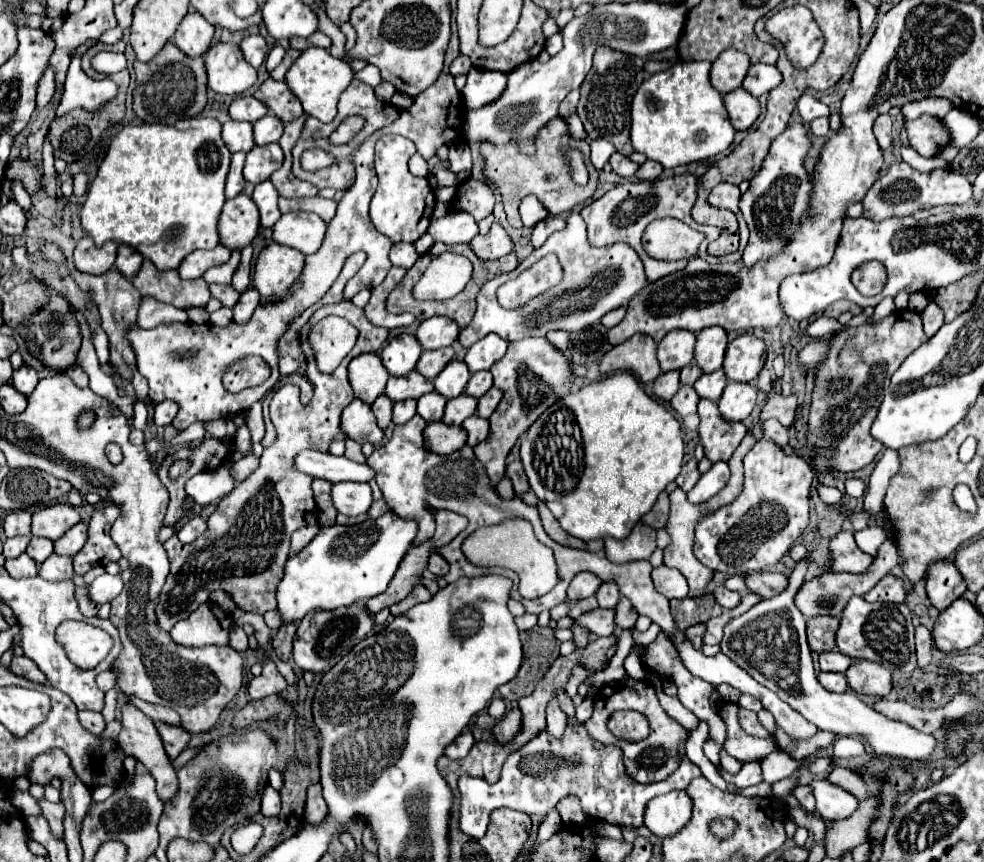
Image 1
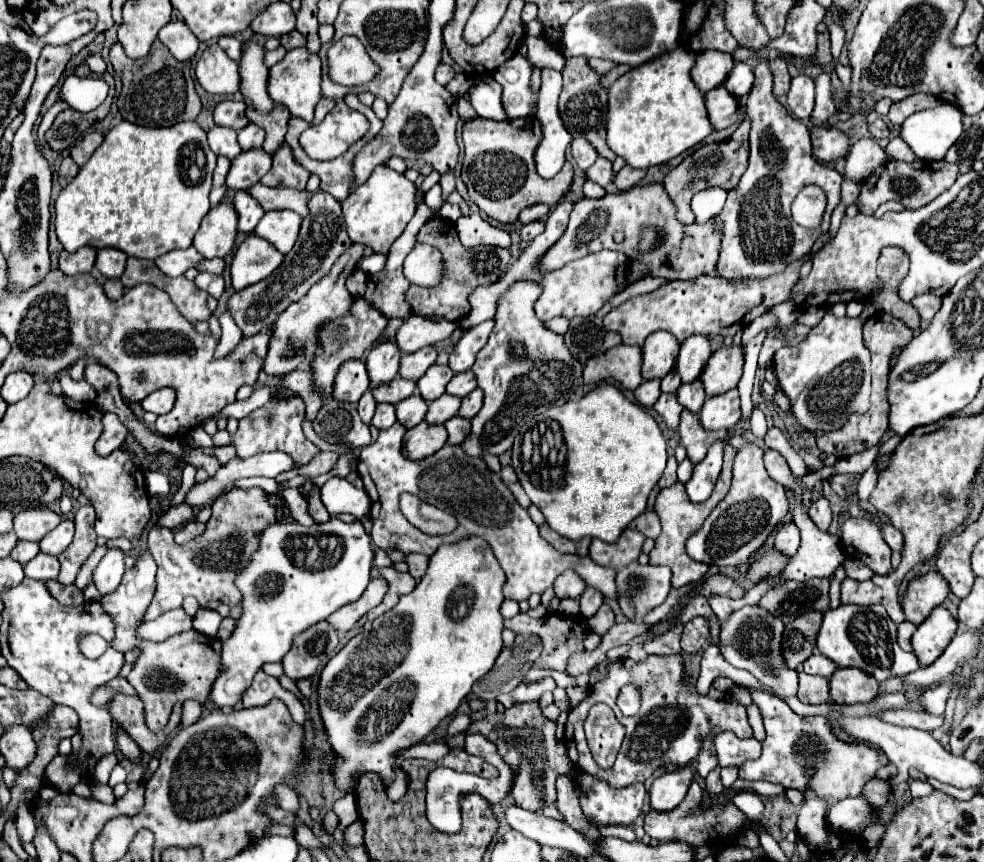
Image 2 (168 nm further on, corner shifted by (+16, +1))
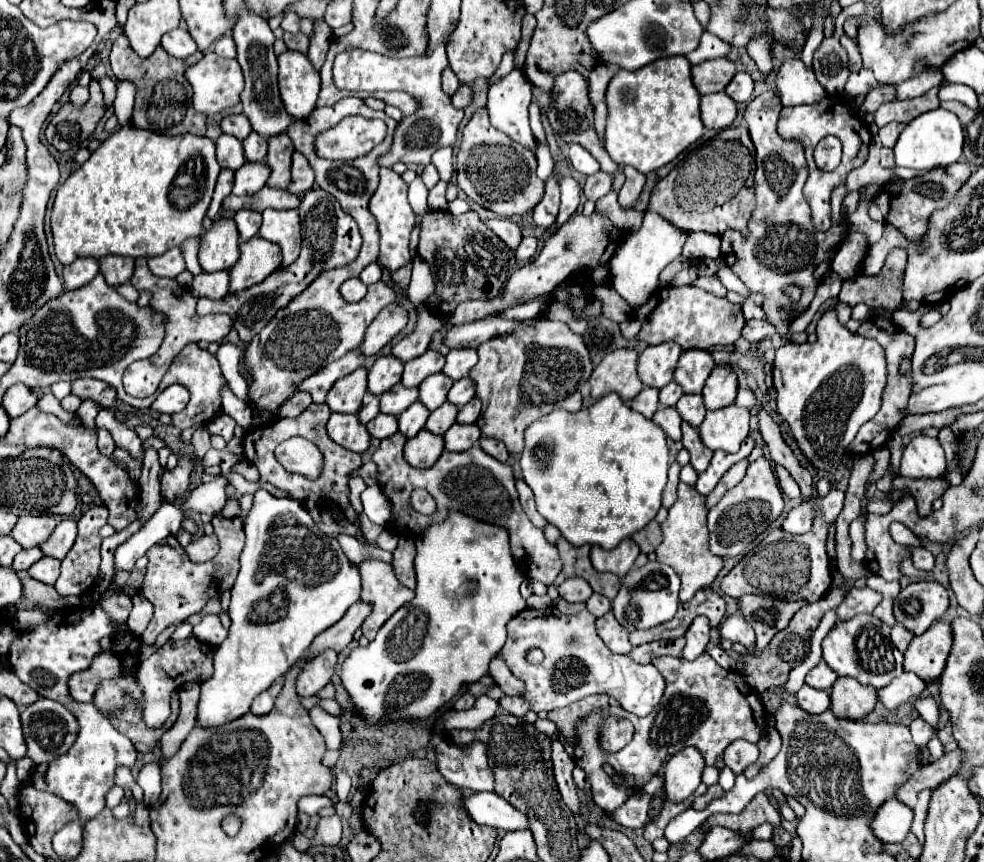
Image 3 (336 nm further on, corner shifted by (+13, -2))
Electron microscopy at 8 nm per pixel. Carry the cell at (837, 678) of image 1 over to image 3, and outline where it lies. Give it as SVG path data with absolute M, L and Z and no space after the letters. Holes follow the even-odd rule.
M805 684L797 692L797 704L809 714L823 714L829 708L829 694L825 690L815 690Z

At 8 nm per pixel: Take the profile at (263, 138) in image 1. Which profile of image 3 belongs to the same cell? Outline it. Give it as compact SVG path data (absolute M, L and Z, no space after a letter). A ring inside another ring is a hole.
M251 132L243 140L243 150L249 162L263 162L267 156L267 140L263 140L263 136L259 136L257 132Z

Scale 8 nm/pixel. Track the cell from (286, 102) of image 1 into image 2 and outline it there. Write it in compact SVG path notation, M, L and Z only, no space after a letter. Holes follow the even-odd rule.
M248 103L246 115L248 115L248 119L250 119L252 123L260 125L260 127L266 131L266 139L264 139L262 149L264 149L266 153L274 153L276 147L280 147L280 143L284 141L286 127L288 127L288 119L290 119L290 111L288 111L284 105L276 105L272 111L260 113L260 111L256 111L256 109Z

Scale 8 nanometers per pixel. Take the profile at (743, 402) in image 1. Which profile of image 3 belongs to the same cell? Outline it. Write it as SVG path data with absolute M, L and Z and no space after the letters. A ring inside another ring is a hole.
M735 404L723 410L707 410L699 436L709 450L737 452L749 434L749 412Z

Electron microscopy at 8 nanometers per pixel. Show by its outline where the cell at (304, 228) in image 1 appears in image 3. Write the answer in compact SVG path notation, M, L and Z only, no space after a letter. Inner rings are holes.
M267 208L263 212L263 224L259 236L271 240L283 250L283 268L295 262L301 250L301 224L297 210L273 210Z

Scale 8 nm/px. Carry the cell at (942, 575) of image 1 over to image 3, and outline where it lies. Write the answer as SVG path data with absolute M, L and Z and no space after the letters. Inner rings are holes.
M911 582L895 598L893 614L913 634L923 634L949 608L947 590L939 582Z

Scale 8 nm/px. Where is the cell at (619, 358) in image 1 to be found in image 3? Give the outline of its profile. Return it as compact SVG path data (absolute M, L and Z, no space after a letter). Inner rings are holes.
M621 348L607 354L593 370L589 384L593 398L615 392L623 400L633 400L643 388L637 376L637 352L631 348Z

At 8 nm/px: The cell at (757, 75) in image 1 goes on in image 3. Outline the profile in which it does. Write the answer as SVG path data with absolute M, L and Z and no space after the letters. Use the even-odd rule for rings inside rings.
M737 72L733 76L733 80L729 82L729 86L725 88L725 92L737 102L747 102L751 98L751 92L753 92L753 78L747 74L747 72Z

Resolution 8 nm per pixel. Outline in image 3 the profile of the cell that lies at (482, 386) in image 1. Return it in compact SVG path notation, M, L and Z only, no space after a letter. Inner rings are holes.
M461 378L461 380L457 380L451 386L451 390L447 394L447 400L451 404L455 404L457 408L463 408L473 396L475 396L475 384L473 384L473 380L471 378Z

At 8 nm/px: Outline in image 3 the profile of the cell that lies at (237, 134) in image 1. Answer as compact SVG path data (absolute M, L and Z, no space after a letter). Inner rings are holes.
M221 134L215 144L217 144L217 160L223 168L237 170L241 164L245 164L241 142L235 136Z

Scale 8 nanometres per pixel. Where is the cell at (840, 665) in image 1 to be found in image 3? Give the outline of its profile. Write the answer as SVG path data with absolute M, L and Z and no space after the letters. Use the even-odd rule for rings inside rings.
M819 662L807 676L805 676L805 684L817 690L829 690L835 684L837 676L835 672L831 672L831 668L827 668L825 662Z

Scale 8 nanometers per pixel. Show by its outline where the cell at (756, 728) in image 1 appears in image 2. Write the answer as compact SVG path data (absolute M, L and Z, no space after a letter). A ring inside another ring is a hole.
M650 655L642 663L634 663L632 659L612 661L606 667L606 673L592 685L590 695L586 695L576 707L570 709L566 721L566 735L572 735L578 751L576 765L582 767L586 773L608 781L612 787L644 783L656 769L664 765L682 767L684 763L696 759L696 753L700 751L700 741L706 735L714 737L722 731L732 731L742 739L752 737L752 727L746 719L746 709L738 705L730 697L730 693L720 693L710 689L706 697L698 697L696 691L684 683L682 655L668 655L668 657ZM628 683L634 683L640 689L642 705L640 705L640 713L636 713L634 717L622 715L622 711L616 705L620 689ZM594 703L610 705L616 715L622 715L622 725L626 727L624 749L620 749L620 759L616 759L614 767L606 771L596 765L588 749L588 743L584 739L584 719L588 715L588 709Z

